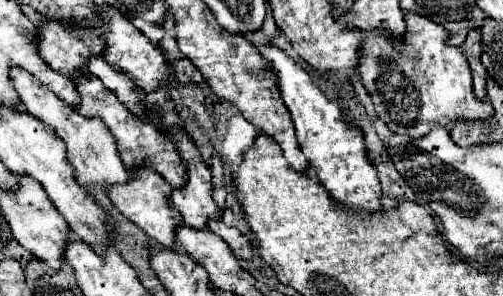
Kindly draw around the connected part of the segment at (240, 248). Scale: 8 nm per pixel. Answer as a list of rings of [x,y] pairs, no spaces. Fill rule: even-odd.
[[[210,220],[208,228],[218,234],[232,250],[232,254],[240,260],[252,260],[252,244],[248,238],[244,238],[244,234],[240,234],[236,228],[226,226],[222,220]]]

